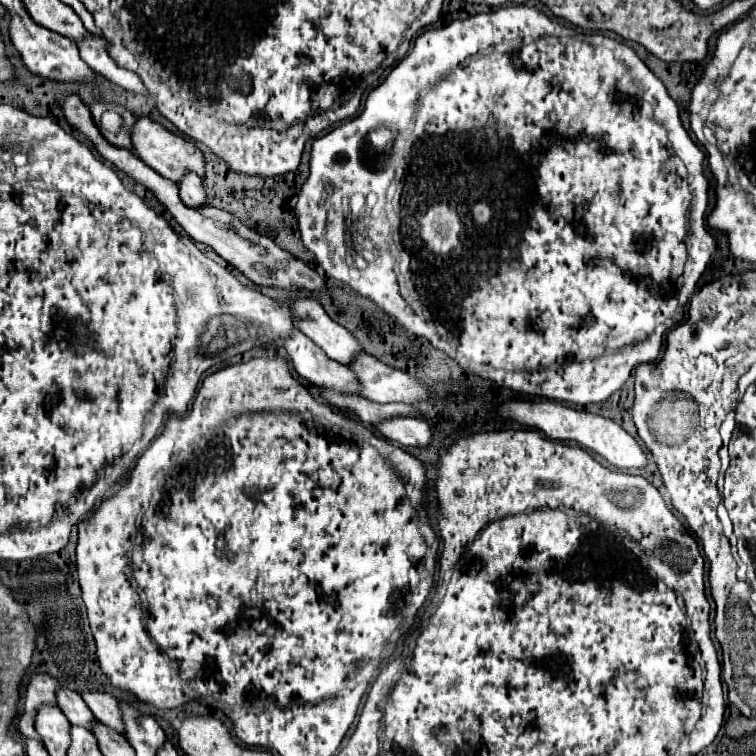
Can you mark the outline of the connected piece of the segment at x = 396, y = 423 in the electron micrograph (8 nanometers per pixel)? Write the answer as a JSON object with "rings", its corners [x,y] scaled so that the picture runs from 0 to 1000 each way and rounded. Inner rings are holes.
{"rings":[[[550,553],[508,556],[497,563],[497,569],[508,579],[526,585],[532,590],[542,590],[542,593],[563,593],[574,582],[569,563],[561,556],[550,556]]]}

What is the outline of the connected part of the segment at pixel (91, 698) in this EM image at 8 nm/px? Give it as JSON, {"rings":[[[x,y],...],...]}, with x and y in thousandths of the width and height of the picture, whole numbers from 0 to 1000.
{"rings":[[[108,913],[106,915],[116,937],[124,942],[127,952],[132,952],[138,960],[153,966],[156,971],[164,971],[164,958],[161,958],[161,944],[156,926],[140,915],[132,913]]]}

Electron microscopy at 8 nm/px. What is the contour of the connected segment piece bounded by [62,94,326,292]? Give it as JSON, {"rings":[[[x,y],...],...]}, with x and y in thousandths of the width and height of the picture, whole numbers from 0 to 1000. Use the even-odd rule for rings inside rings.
{"rings":[[[90,124],[85,138],[82,138],[85,153],[90,156],[90,161],[103,169],[108,177],[114,177],[127,198],[146,212],[153,222],[159,222],[161,228],[167,228],[169,233],[175,233],[180,241],[196,246],[206,262],[222,275],[222,280],[233,288],[233,294],[246,304],[246,310],[259,317],[267,320],[272,325],[278,325],[288,339],[294,339],[302,349],[307,349],[310,354],[315,354],[328,370],[333,370],[341,378],[357,378],[357,381],[370,381],[370,384],[426,384],[431,381],[429,368],[423,368],[423,362],[410,354],[407,349],[402,349],[399,344],[394,344],[392,339],[386,339],[384,333],[373,331],[362,317],[357,317],[354,312],[341,310],[336,302],[323,299],[315,288],[307,288],[307,283],[294,280],[288,275],[280,272],[270,272],[270,275],[249,275],[243,272],[243,267],[235,259],[235,246],[220,235],[212,235],[212,230],[206,225],[201,225],[198,220],[193,220],[185,209],[177,209],[177,204],[172,198],[159,198],[153,193],[146,193],[146,188],[138,185],[138,180],[132,177],[130,167],[122,161],[119,146],[106,135],[106,130],[101,124]]]}

